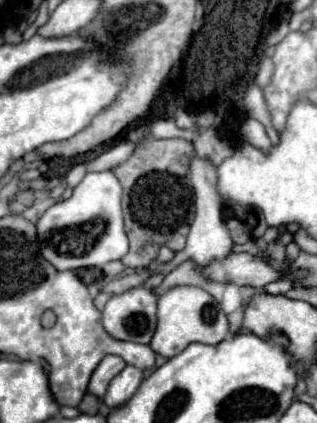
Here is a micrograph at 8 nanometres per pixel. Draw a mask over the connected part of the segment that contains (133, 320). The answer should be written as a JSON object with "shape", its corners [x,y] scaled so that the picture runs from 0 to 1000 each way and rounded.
{"shape":[[[426,678],[356,697],[325,740],[325,778],[375,806],[470,811],[495,773],[495,697]]]}

